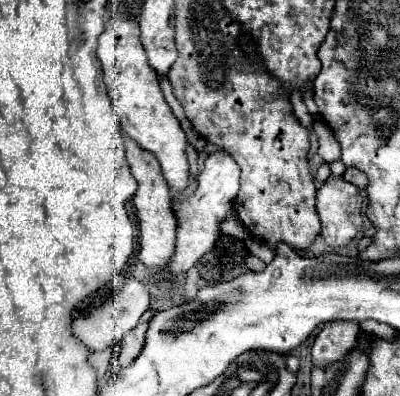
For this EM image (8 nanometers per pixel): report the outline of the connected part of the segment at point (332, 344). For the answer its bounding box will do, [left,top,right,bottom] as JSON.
[311,321,361,367]

